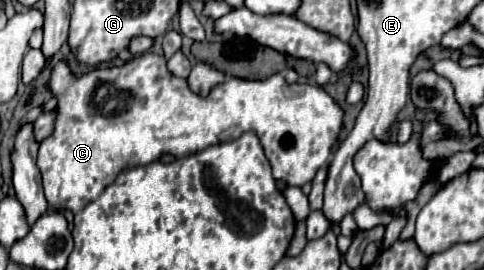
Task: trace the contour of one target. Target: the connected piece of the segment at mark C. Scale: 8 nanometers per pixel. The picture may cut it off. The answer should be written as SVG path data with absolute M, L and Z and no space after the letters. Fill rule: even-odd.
M145 52L145 54L141 54L141 56L135 56L131 62L123 64L123 66L95 68L95 70L91 70L91 72L85 72L85 74L79 76L79 78L73 76L73 72L71 72L71 68L69 68L67 62L57 62L57 64L53 66L53 70L51 70L49 88L51 88L51 90L57 94L57 98L59 98L59 104L57 104L59 116L57 116L55 132L53 132L49 138L45 138L45 140L41 142L39 156L37 156L37 166L39 166L41 176L43 176L43 188L45 188L45 198L47 198L47 202L49 202L49 208L51 208L51 210L59 210L59 212L63 212L63 210L79 212L81 208L85 208L85 204L89 204L91 200L95 200L95 198L101 194L101 190L105 190L105 186L113 184L115 178L117 178L123 170L133 168L133 166L141 166L141 164L149 164L149 162L157 160L163 152L169 152L169 154L173 154L173 156L187 156L187 154L201 152L201 150L205 150L207 146L213 146L215 142L227 142L229 138L231 138L231 140L233 140L233 138L239 138L243 132L251 132L251 130L257 132L257 136L259 136L259 140L261 140L261 144L263 144L263 150L265 150L267 160L271 162L275 180L279 180L279 182L283 180L287 186L289 186L289 184L291 184L291 186L303 186L303 184L307 184L307 182L311 182L311 180L315 178L315 174L317 174L319 168L323 168L323 166L329 164L329 160L331 160L331 148L339 142L339 136L341 136L341 132L343 132L343 118L345 118L343 108L341 108L323 88L311 86L311 84L297 84L297 82L295 82L295 84L289 84L281 74L273 74L273 76L269 76L269 78L265 78L265 80L229 78L229 80L225 80L223 84L219 84L207 98L201 98L201 96L197 96L197 94L193 94L193 92L189 90L185 78L177 78L177 76L173 76L173 74L167 70L163 56L153 54L153 52ZM99 86L109 88L109 94L107 94L107 98L103 100L101 106L97 104L97 88L99 88Z

